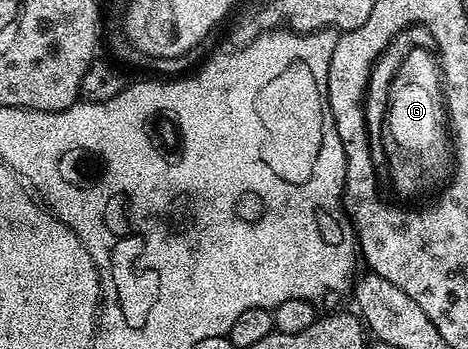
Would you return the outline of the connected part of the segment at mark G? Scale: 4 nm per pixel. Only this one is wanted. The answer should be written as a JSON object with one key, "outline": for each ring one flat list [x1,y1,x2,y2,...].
{"outline":[[411,46,408,56,389,85,388,107,385,113,385,123,381,135,381,143,386,155,386,171,390,173,393,189,402,197,412,197,430,182,442,176,446,169,446,161,450,159,448,141,448,118,445,110,445,100,441,97,442,76,441,64,437,56,429,49]]}

